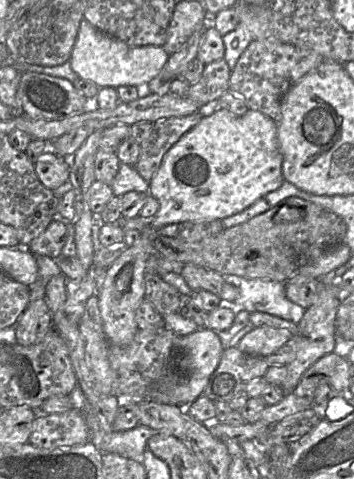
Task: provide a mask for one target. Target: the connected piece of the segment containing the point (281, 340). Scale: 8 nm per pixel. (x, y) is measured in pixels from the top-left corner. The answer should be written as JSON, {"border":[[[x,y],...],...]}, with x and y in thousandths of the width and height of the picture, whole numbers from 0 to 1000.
{"border":[[[763,681],[720,683],[678,710],[669,727],[689,737],[749,747],[828,704],[811,687]]]}

